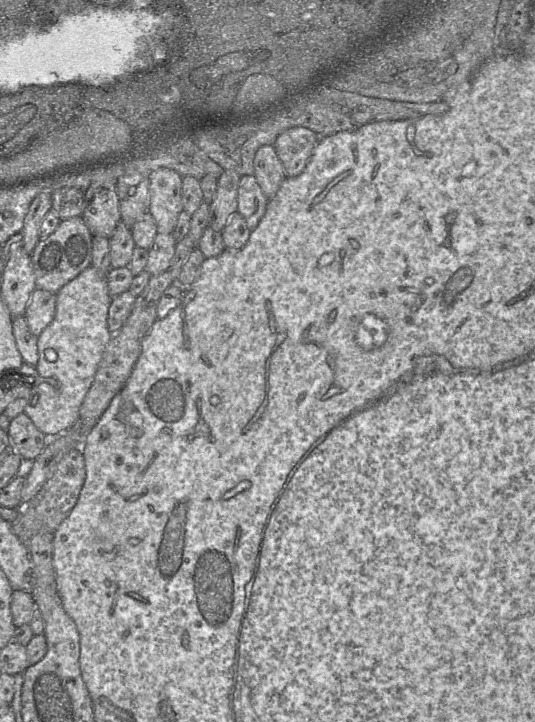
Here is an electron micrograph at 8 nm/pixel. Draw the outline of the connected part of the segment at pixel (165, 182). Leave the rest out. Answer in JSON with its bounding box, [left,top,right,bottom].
[148,168,182,234]

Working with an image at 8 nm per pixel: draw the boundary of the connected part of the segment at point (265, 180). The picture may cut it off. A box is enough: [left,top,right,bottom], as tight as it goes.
[254,145,286,199]

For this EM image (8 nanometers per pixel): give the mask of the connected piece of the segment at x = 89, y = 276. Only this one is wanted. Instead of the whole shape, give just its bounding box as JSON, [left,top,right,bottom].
[24,265,112,438]

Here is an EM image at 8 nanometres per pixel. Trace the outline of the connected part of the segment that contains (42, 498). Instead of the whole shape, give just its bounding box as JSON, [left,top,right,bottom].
[10,447,86,546]

